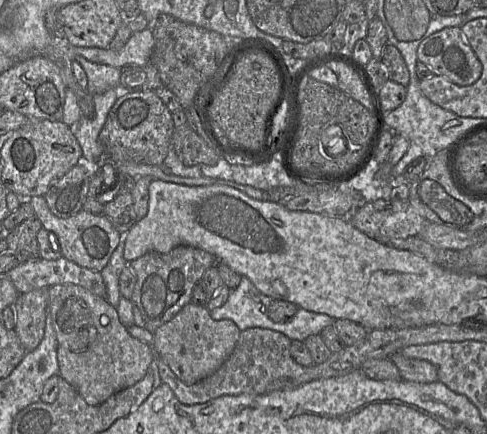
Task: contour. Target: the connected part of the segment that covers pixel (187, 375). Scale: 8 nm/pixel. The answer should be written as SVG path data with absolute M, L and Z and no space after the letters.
M190 302L153 333L153 349L183 383L192 385L210 376L227 360L240 333L232 320L214 320L206 307Z

